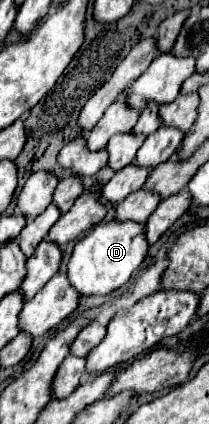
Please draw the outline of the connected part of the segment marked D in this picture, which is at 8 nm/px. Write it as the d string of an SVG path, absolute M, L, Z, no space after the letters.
M108 222L98 224L90 234L76 242L74 252L68 260L68 282L80 296L110 294L124 286L132 272L142 264L148 252L148 242L144 238L144 224L136 222Z

